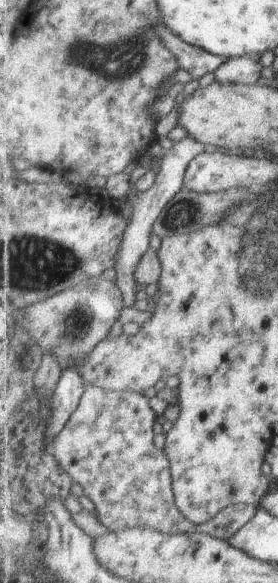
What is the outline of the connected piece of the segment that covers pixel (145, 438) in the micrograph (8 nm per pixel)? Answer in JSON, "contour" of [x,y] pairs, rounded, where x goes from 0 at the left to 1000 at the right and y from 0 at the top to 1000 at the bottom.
{"contour":[[[313,660],[306,674],[284,690],[284,696],[241,731],[212,741],[212,748],[191,751],[180,763],[191,786],[219,792],[219,799],[248,810],[252,820],[284,830],[302,849],[342,868],[363,897],[403,909],[482,906],[493,902],[536,902],[586,911],[594,916],[633,914],[741,914],[770,923],[831,926],[885,901],[921,887],[932,868],[924,864],[835,866],[806,873],[759,895],[723,901],[691,899],[647,878],[633,864],[633,851],[622,837],[619,796],[590,772],[558,765],[558,720],[565,710],[536,693],[536,683],[489,671],[406,671],[349,662]]]}

